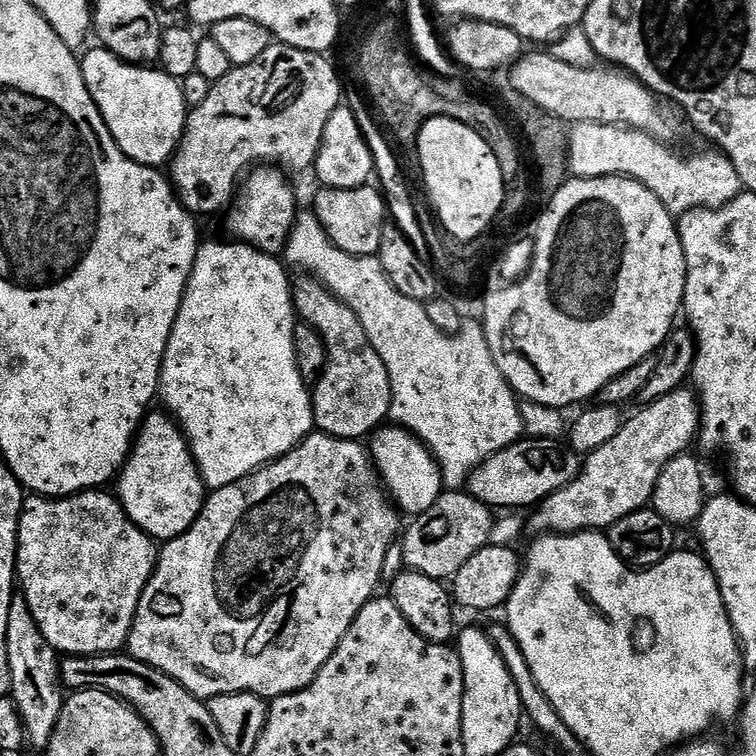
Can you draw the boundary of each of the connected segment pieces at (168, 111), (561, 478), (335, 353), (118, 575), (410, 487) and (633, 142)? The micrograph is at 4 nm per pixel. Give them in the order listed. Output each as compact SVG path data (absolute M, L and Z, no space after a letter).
M95 47L83 53L80 69L86 90L90 90L90 98L94 98L114 142L131 160L147 168L167 165L184 136L190 111L183 98L181 81L159 67L128 64L109 48Z
M521 438L486 458L468 476L467 491L487 508L499 510L531 509L541 504L554 490L560 490L580 473L581 457L559 439Z
M307 274L301 277L292 286L296 315L322 334L328 355L324 373L311 389L315 427L328 436L363 441L389 419L388 411L392 405L390 374L386 374L386 366L382 358L378 358L378 350L374 350L370 338L366 338L366 330L362 330L358 314L354 314L344 300L339 300L316 277Z
M89 490L75 492L73 496L37 496L29 495L20 511L20 525L16 535L16 579L19 591L28 603L30 614L34 614L34 622L38 622L38 630L42 630L42 638L50 642L50 646L58 654L64 656L107 656L121 651L128 643L128 635L134 622L134 614L138 610L138 602L142 598L142 590L150 582L156 570L158 555L157 541L132 521L126 510L120 505L119 499L108 490Z
M381 427L371 437L370 455L377 472L380 473L383 487L401 513L409 512L409 517L412 518L421 516L442 495L444 479L438 462L424 443L407 428Z
M578 124L571 129L568 138L568 166L573 177L589 180L590 178L598 178L599 176L626 176L629 180L637 180L642 186L649 188L658 198L658 202L662 202L662 206L666 206L666 210L672 213L673 217L679 218L682 214L686 214L690 210L698 210L699 208L721 208L726 202L730 202L734 197L740 195L742 185L738 178L738 170L734 170L734 162L730 162L727 156L719 150L711 150L712 152L704 152L701 156L692 156L689 160L683 160L680 156L675 156L671 152L669 145L662 140L655 140L650 134L640 132L637 128L629 128L619 124Z

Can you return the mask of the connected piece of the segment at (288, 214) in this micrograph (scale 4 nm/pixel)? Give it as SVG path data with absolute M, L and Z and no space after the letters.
M256 166L243 177L238 188L238 195L227 209L228 232L233 240L249 244L264 252L283 253L288 245L292 228L296 224L296 192L284 176L285 173L276 166Z

